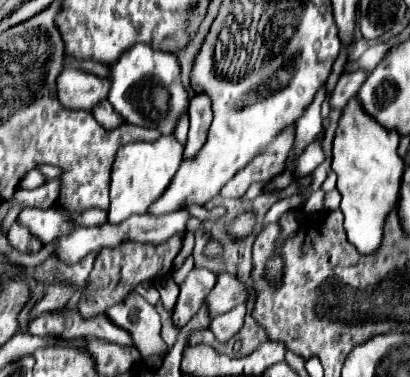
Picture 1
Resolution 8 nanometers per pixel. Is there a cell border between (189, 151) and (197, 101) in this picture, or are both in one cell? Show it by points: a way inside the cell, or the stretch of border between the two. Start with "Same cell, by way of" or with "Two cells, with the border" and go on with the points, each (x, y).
Same cell, by way of (190, 150), (194, 115)

